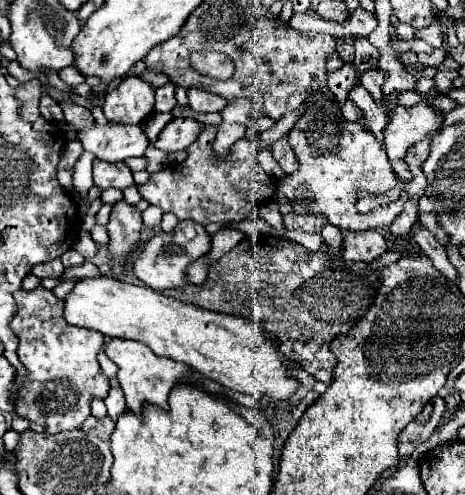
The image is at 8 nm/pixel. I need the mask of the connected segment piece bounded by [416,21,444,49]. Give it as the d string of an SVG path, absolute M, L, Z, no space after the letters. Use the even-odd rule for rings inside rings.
M436 21L436 23L432 23L430 27L426 27L426 29L422 29L422 31L416 31L416 39L422 39L422 41L426 41L426 43L430 43L432 47L442 47L442 43L444 43L444 33L442 33L442 27L440 27L440 21Z

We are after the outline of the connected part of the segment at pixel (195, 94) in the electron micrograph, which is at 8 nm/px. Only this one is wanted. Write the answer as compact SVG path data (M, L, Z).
M188 89L190 107L196 113L220 113L226 105L226 101L220 95L206 93L202 89Z

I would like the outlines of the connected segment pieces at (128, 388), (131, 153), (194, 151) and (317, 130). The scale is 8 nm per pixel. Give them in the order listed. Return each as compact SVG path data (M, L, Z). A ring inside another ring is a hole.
M110 339L104 347L106 355L118 365L118 381L120 387L126 395L126 407L134 411L134 415L142 413L144 403L168 409L168 395L174 387L186 381L186 375L190 373L190 367L166 357L154 355L146 345L136 343L136 341L126 341L126 339Z
M94 125L78 131L78 141L86 151L102 161L124 161L128 157L142 157L150 145L140 125Z
M206 125L198 139L188 147L188 157L184 163L166 167L150 175L148 183L138 185L138 193L150 205L162 209L162 213L174 213L180 221L192 219L196 223L208 225L214 221L244 221L254 205L262 205L272 193L272 179L260 169L256 153L260 149L252 143L236 143L226 157L216 157L212 143L218 127ZM214 159L220 159L222 165L214 165Z
M314 93L306 103L310 103L312 107L296 121L294 129L288 133L288 141L296 153L300 167L280 181L280 193L286 195L296 215L320 213L328 219L328 223L336 225L342 231L368 231L388 227L396 219L396 215L403 211L408 201L406 191L400 191L400 197L388 207L372 209L370 215L362 215L356 209L358 191L384 195L398 185L386 151L380 147L378 139L366 131L364 123L342 121L340 107L334 101L332 93Z

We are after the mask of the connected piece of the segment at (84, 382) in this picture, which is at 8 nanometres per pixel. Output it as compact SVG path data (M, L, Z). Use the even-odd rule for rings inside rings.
M36 287L32 291L18 289L14 293L18 313L12 319L10 327L14 329L18 337L18 359L26 367L26 379L18 389L18 401L16 401L16 415L24 417L30 421L30 431L38 433L60 433L60 431L70 431L80 427L88 417L90 417L90 403L92 399L106 399L110 383L104 377L100 363L96 359L104 335L96 333L94 329L84 329L84 327L74 327L68 325L64 319L58 319L58 311L64 311L64 301L58 299L52 291L44 287Z

